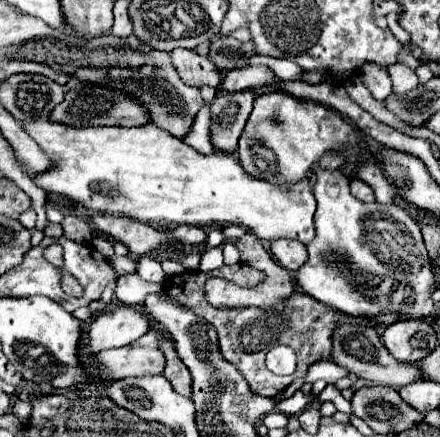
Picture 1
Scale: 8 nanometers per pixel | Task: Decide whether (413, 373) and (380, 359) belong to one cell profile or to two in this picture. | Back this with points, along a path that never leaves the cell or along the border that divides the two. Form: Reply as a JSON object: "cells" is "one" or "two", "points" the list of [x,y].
{"cells":"one","points":[[393,365]]}

